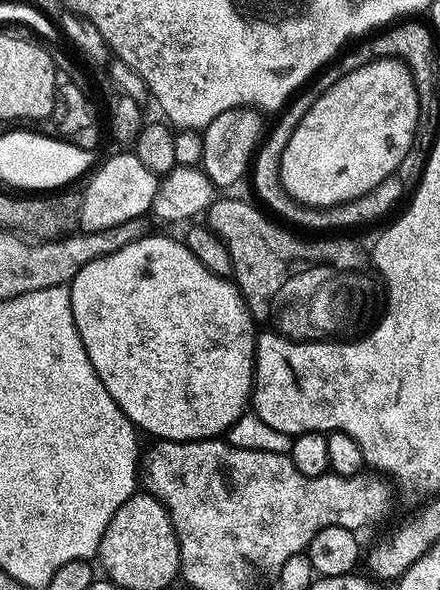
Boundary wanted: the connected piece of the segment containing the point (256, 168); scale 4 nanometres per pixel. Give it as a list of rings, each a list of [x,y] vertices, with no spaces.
[[[364,41],[358,42],[353,47],[353,51],[348,51],[346,50],[336,61],[330,62],[308,86],[290,98],[280,114],[276,116],[276,119],[278,118],[277,124],[270,131],[268,128],[267,134],[262,138],[251,164],[251,179],[253,175],[253,187],[257,190],[258,195],[256,198],[262,204],[265,202],[266,205],[264,204],[264,206],[274,216],[280,217],[282,220],[290,219],[290,221],[285,221],[288,221],[290,224],[298,223],[298,225],[293,224],[298,228],[310,227],[313,230],[310,232],[313,233],[337,233],[342,229],[349,229],[345,227],[361,227],[364,223],[373,223],[376,219],[383,218],[400,201],[401,194],[406,194],[407,191],[405,184],[400,183],[396,174],[392,174],[388,175],[383,181],[379,181],[379,185],[375,185],[375,189],[363,193],[363,197],[355,197],[351,201],[339,203],[334,207],[307,207],[297,199],[292,199],[287,193],[285,186],[281,184],[281,158],[283,157],[283,149],[287,149],[287,141],[291,141],[291,133],[295,133],[295,125],[301,120],[303,113],[307,113],[307,109],[311,109],[311,105],[315,105],[315,101],[319,101],[319,97],[323,93],[327,93],[327,89],[331,89],[331,85],[335,85],[335,81],[339,81],[347,73],[351,73],[365,64]]]

